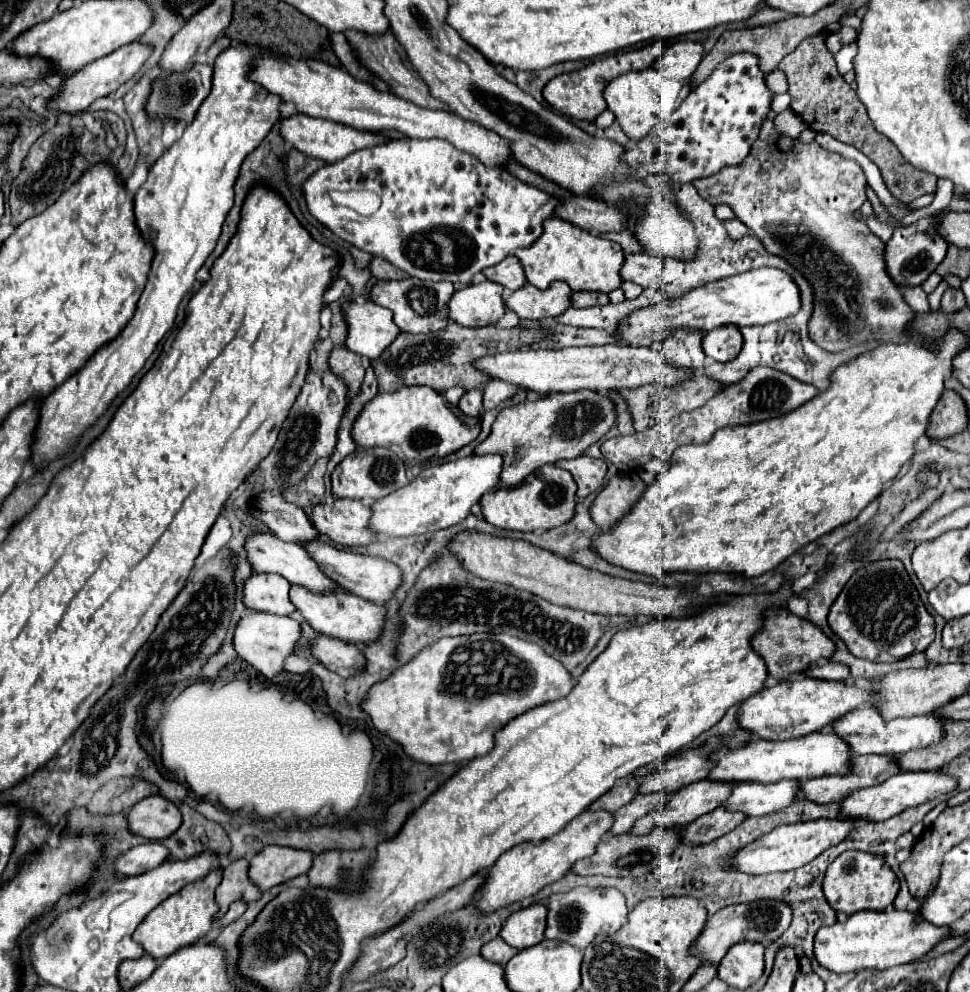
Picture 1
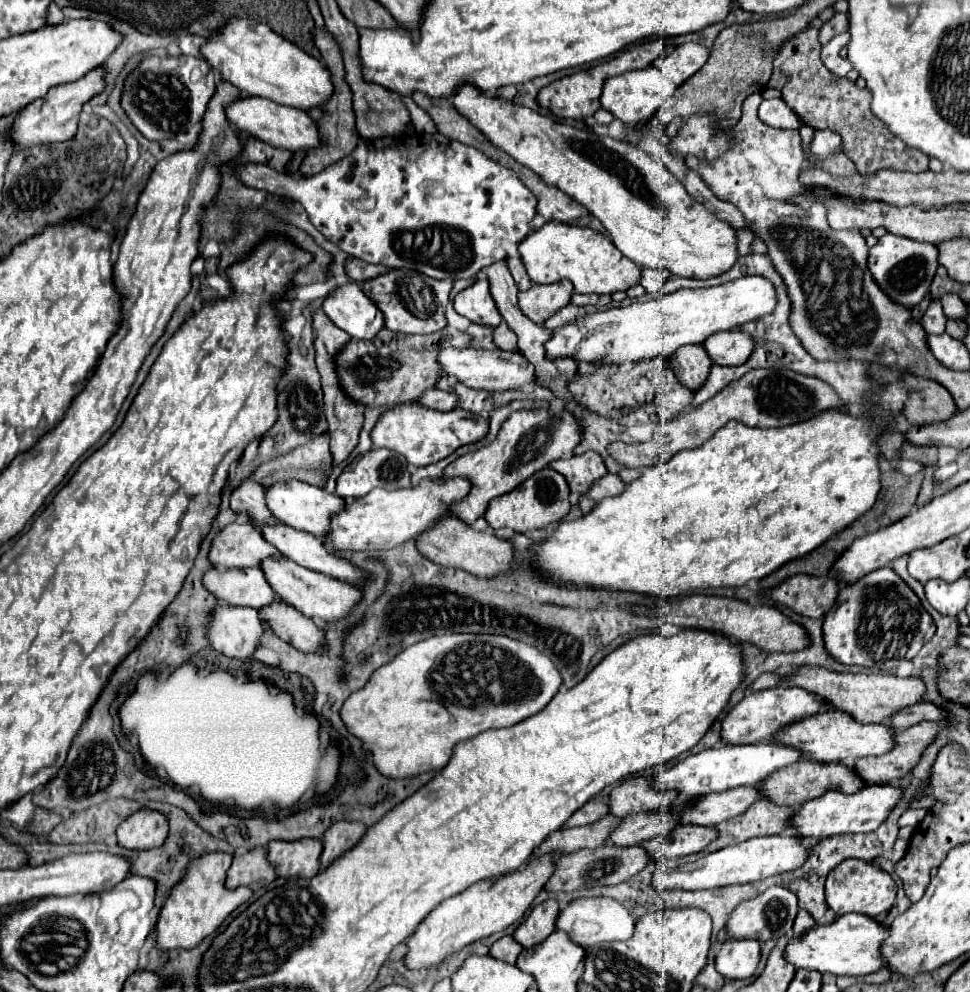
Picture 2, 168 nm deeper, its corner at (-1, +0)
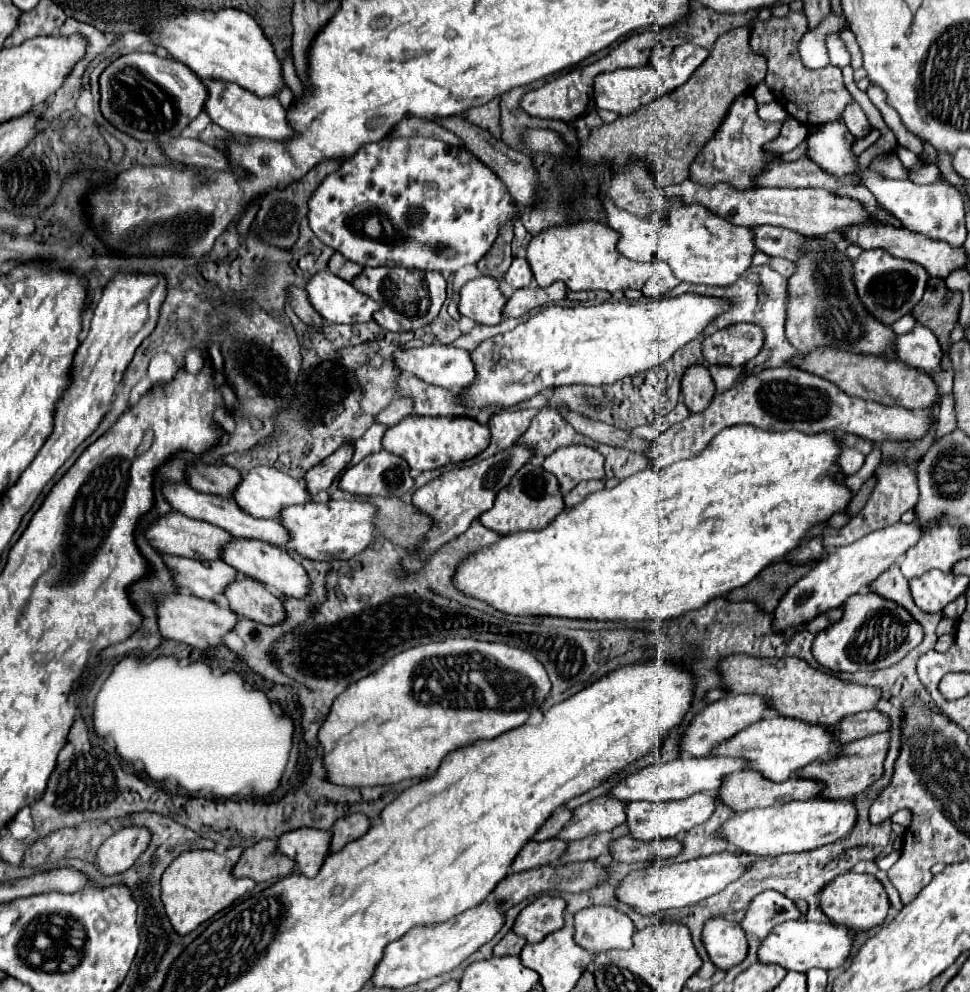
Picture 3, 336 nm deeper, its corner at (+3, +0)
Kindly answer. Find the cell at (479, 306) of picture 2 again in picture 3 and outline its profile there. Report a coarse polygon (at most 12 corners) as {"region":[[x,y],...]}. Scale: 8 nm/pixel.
{"region":[[482,275],[460,289],[458,311],[480,325],[502,321],[506,297]]}

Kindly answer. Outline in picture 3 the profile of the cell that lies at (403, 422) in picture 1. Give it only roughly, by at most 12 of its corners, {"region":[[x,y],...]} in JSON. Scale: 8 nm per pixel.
{"region":[[408,415],[382,447],[412,469],[482,453],[488,425],[470,417]]}

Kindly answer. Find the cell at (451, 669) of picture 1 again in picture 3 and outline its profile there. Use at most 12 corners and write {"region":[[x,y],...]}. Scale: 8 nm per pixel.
{"region":[[444,639],[336,697],[346,787],[430,777],[524,725],[550,685],[506,643]]}

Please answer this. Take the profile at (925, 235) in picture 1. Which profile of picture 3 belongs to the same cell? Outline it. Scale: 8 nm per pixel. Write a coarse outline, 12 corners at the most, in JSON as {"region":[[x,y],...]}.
{"region":[[884,249],[854,261],[868,311],[892,325],[916,307],[928,273]]}

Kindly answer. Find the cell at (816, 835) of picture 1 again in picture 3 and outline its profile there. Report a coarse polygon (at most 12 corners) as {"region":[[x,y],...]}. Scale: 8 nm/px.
{"region":[[722,851],[632,871],[616,897],[650,915],[698,903],[752,863]]}

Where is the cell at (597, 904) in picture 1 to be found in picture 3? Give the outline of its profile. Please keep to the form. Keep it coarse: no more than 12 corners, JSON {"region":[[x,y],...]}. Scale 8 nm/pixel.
{"region":[[610,905],[574,915],[592,953],[632,947],[632,919]]}

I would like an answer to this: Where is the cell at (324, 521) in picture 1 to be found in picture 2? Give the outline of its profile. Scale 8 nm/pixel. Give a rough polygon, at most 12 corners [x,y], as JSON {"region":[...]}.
{"region":[[304,481],[268,487],[280,523],[324,537],[344,499]]}

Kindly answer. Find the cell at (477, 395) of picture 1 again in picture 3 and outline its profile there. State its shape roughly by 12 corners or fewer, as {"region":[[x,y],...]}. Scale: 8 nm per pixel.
{"region":[[412,397],[394,399],[378,417],[378,423],[396,425],[412,413]]}

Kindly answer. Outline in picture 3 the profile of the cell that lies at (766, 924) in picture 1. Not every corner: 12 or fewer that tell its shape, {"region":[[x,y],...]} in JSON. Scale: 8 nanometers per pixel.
{"region":[[764,891],[740,927],[762,941],[776,925],[800,919],[786,895]]}

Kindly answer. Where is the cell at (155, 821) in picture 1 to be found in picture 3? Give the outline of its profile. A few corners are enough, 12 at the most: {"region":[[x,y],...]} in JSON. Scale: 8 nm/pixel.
{"region":[[124,827],[98,849],[98,867],[114,875],[148,849],[146,827]]}

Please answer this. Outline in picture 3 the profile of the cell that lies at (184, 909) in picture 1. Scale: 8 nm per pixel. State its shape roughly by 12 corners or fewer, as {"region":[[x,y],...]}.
{"region":[[242,849],[186,851],[162,877],[162,903],[188,935],[238,897]]}

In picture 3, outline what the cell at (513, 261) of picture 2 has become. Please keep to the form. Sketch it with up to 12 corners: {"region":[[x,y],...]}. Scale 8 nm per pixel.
{"region":[[514,257],[504,281],[510,289],[532,281],[528,261]]}

